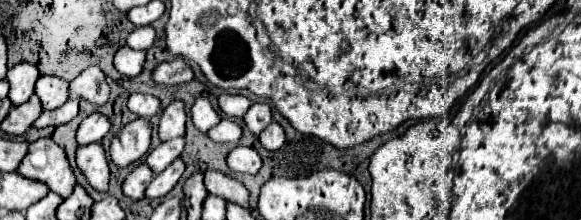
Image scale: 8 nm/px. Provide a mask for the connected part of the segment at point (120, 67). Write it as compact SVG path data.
M122 46L114 54L114 68L126 78L134 78L142 72L144 58L146 58L146 52L138 52L138 50L132 50L130 46Z

